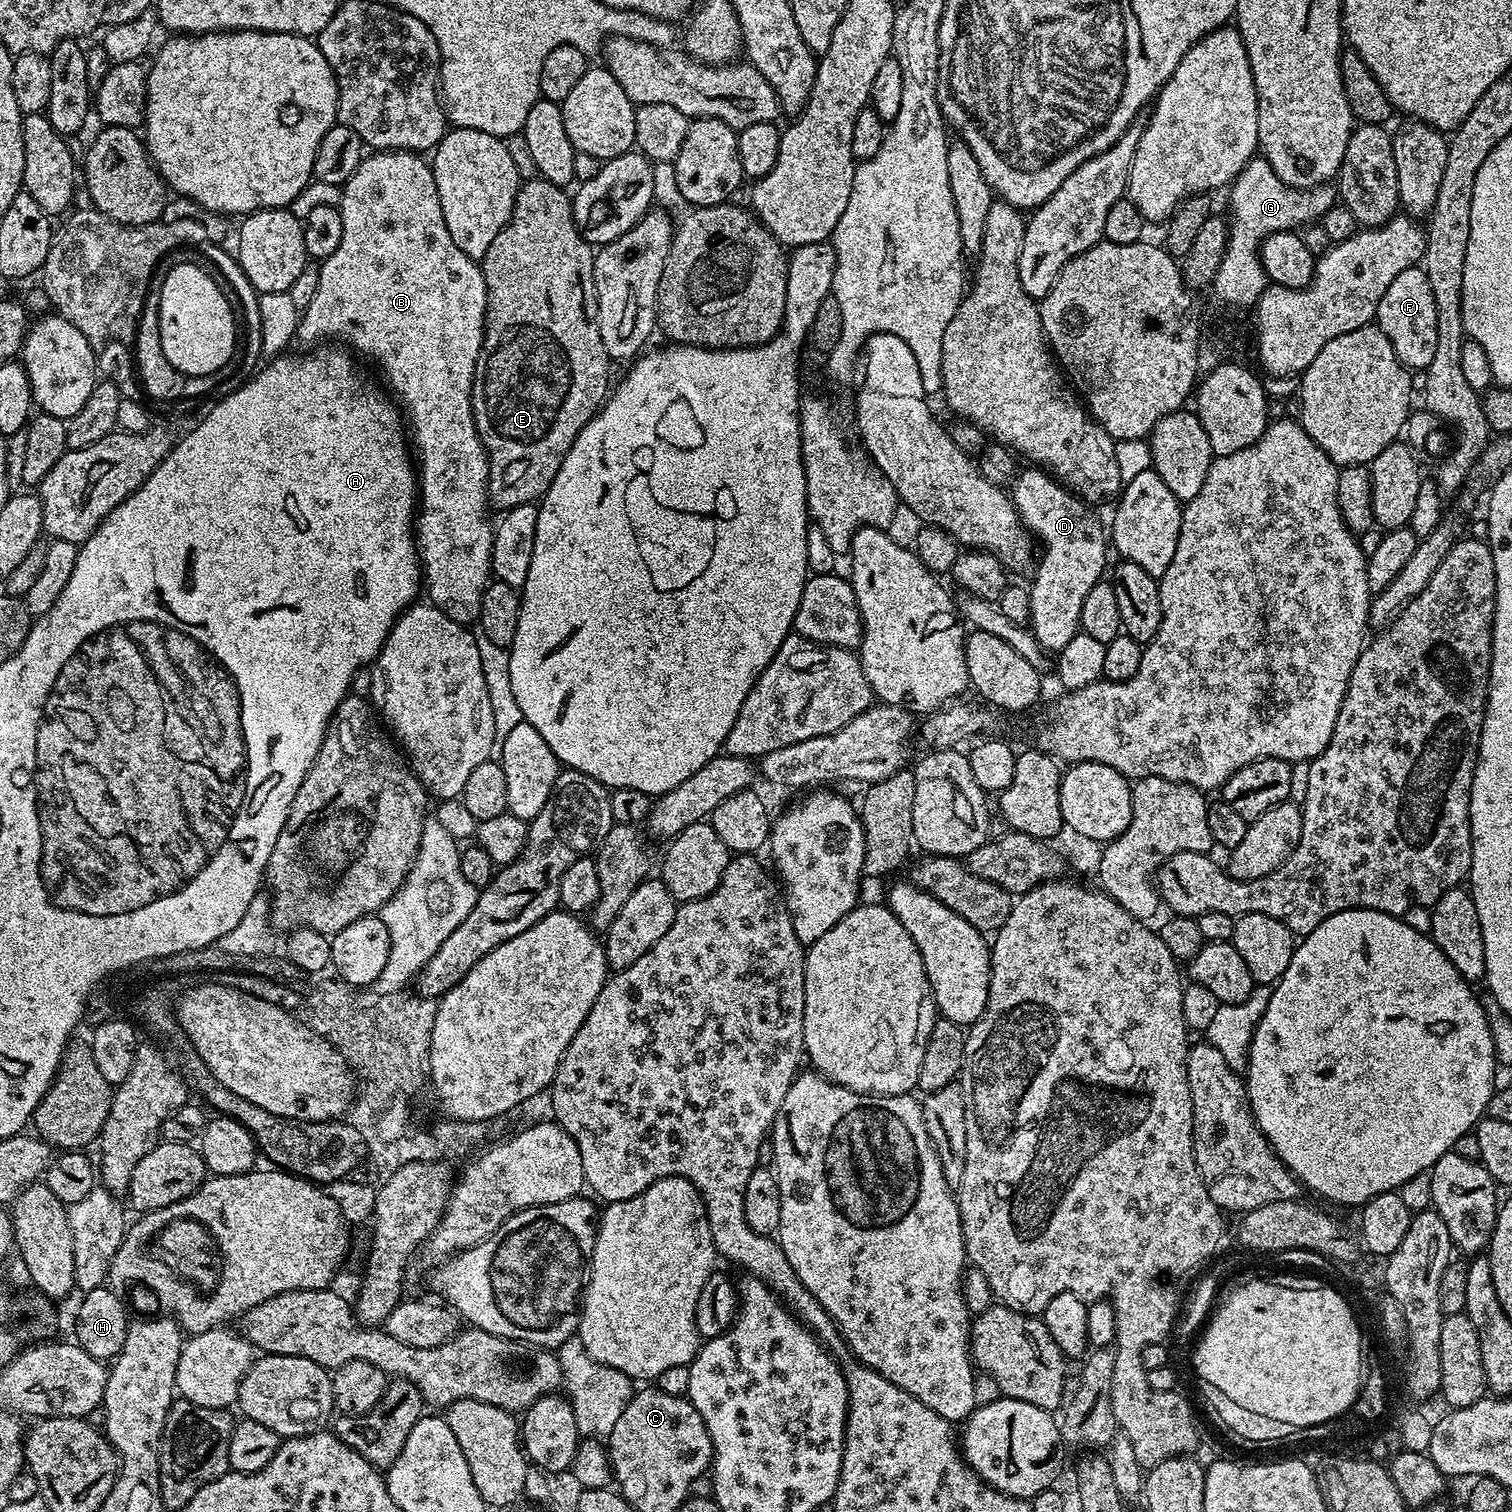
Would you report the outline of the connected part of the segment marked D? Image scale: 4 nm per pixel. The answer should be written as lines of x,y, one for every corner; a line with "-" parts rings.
1028,466
1025,472
1023,469
1010,495
1024,527
1039,543
1040,540
1044,543
1044,553
1041,556
1039,553
1036,573
1028,588
1032,615
1030,631
1049,653
1059,654
1080,632
1082,602
1086,594
1090,594
1090,586
1094,586
1109,567
1110,540
1105,525
1103,528
1092,513
1095,511
1039,466

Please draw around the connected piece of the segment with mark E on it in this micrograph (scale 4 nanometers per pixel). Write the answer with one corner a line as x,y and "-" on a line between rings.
543,178
525,180
520,185
512,217
508,225
494,238
490,250
486,250
482,261
486,278
486,318
484,319
484,341
480,357
476,360
476,373
472,379
472,417
476,423
476,433
488,456
488,499
493,509
507,510
519,504
531,504
539,501
550,490
550,482
554,482
554,474
558,474
558,466
562,466
562,458
574,446
574,438
590,422
592,417
604,407
610,395
608,384
608,367
610,361
606,354
606,346
602,346
602,334
598,330
598,302
594,286
594,255
593,245
584,240
575,224
573,197
561,185

